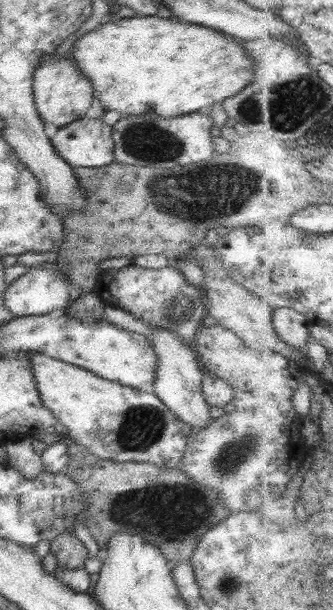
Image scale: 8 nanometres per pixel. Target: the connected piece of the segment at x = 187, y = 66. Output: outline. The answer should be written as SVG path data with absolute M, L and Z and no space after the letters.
M134 16L102 21L69 47L70 57L78 71L92 87L92 96L104 111L116 111L118 118L154 115L162 119L175 118L207 110L212 104L238 94L252 80L252 61L240 41L226 40L224 34L205 26L185 23L176 18Z

